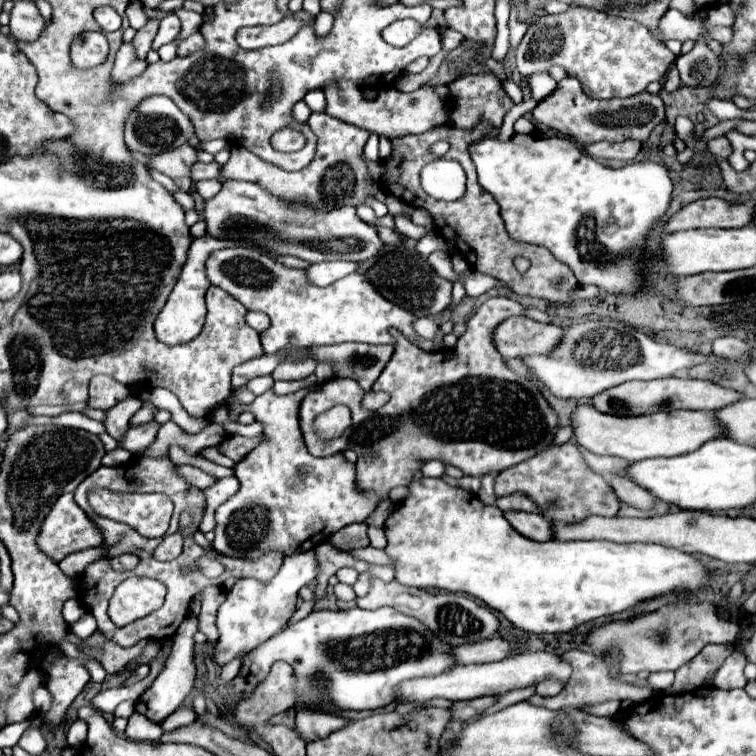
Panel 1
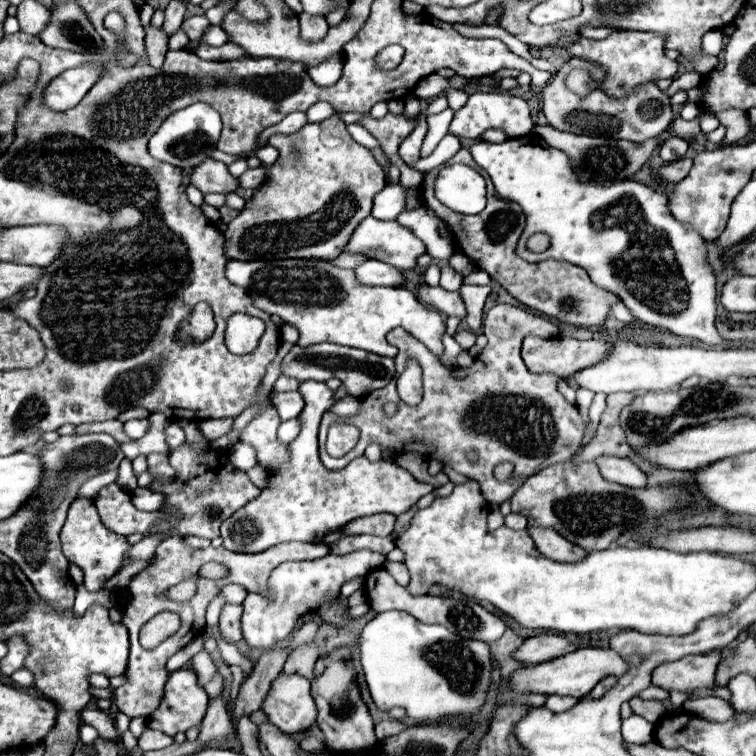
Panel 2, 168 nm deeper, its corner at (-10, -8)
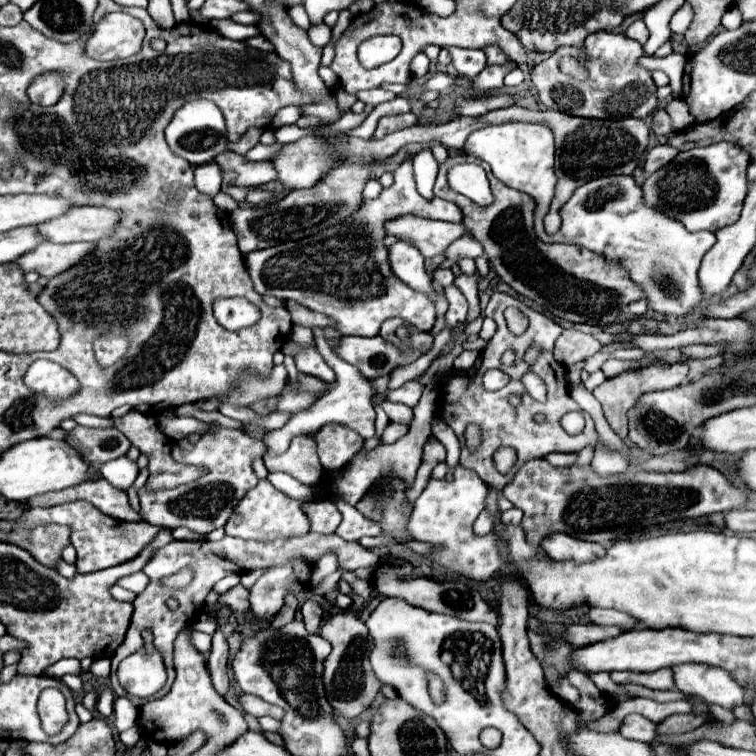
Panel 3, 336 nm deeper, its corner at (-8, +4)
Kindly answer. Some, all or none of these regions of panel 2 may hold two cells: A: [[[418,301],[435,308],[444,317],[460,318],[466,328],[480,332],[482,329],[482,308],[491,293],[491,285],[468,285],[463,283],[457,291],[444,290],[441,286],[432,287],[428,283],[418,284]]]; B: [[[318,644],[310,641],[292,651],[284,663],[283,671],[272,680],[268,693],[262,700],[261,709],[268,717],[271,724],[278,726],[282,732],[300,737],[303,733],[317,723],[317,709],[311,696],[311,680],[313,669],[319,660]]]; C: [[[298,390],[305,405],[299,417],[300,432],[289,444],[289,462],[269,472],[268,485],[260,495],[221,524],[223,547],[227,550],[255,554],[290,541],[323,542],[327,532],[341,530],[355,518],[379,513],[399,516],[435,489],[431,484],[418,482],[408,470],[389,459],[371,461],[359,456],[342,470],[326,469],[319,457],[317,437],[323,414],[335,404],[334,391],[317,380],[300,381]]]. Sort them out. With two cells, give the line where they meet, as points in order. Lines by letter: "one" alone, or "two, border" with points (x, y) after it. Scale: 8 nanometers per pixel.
A: two, border (458, 291), (466, 310), (464, 321)
B: two, border (283, 671), (299, 673), (310, 681)
C: one

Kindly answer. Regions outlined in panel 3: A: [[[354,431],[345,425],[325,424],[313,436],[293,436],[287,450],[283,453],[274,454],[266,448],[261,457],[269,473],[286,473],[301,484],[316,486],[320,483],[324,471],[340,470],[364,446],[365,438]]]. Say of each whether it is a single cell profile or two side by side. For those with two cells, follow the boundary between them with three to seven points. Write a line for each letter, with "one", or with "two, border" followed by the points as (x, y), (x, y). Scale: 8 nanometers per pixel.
A: two, border (313, 436), (318, 459), (325, 470)

